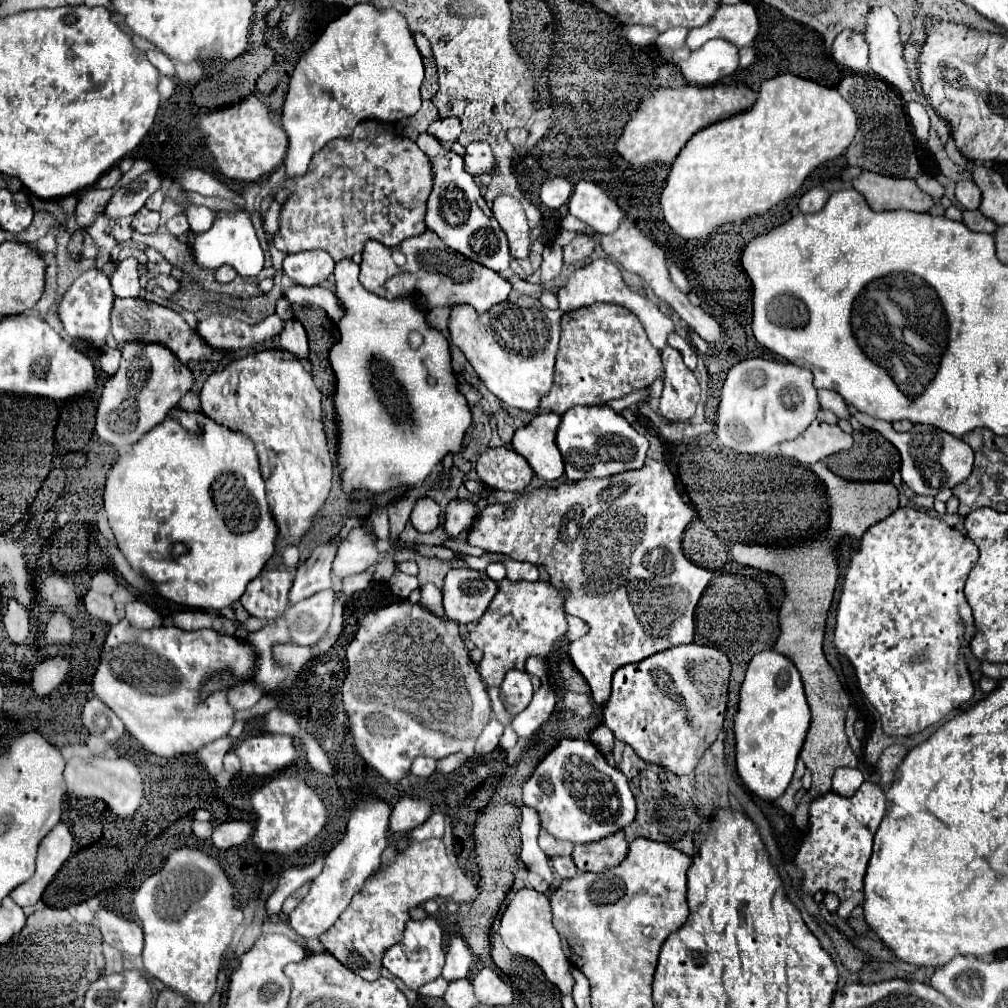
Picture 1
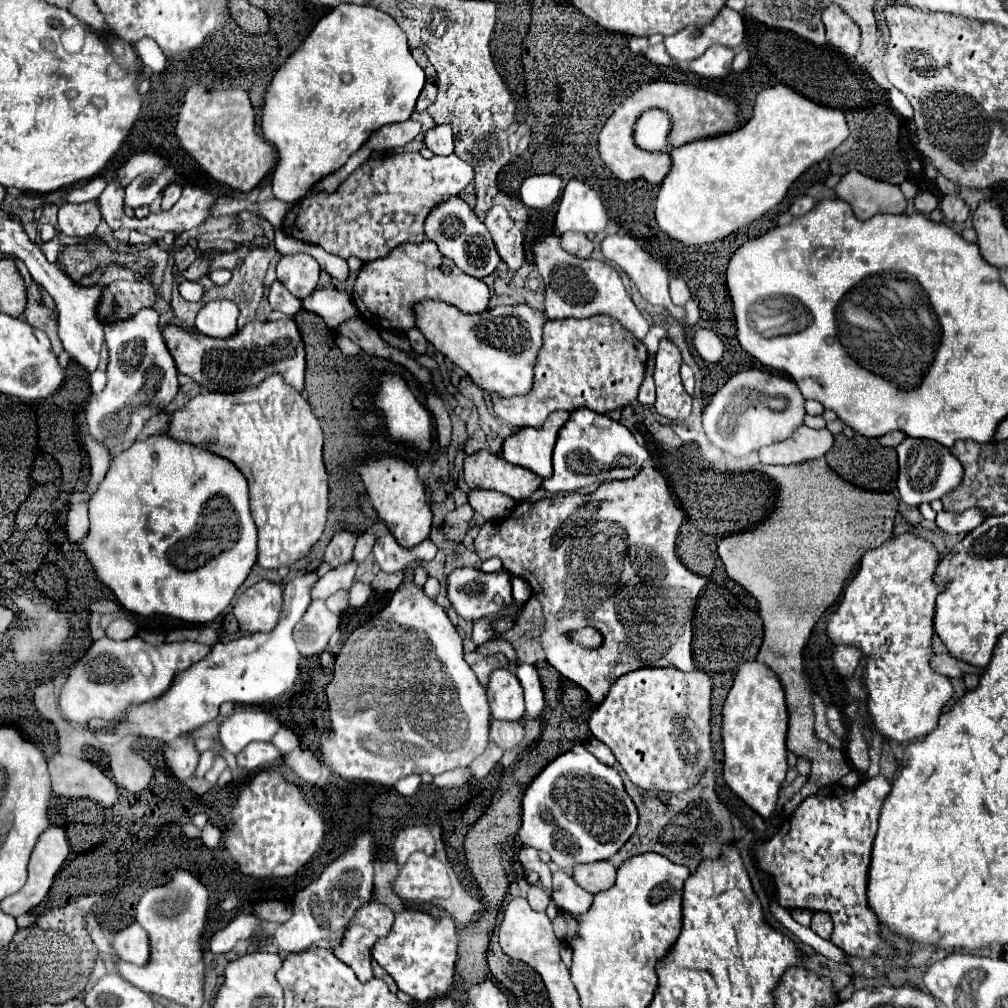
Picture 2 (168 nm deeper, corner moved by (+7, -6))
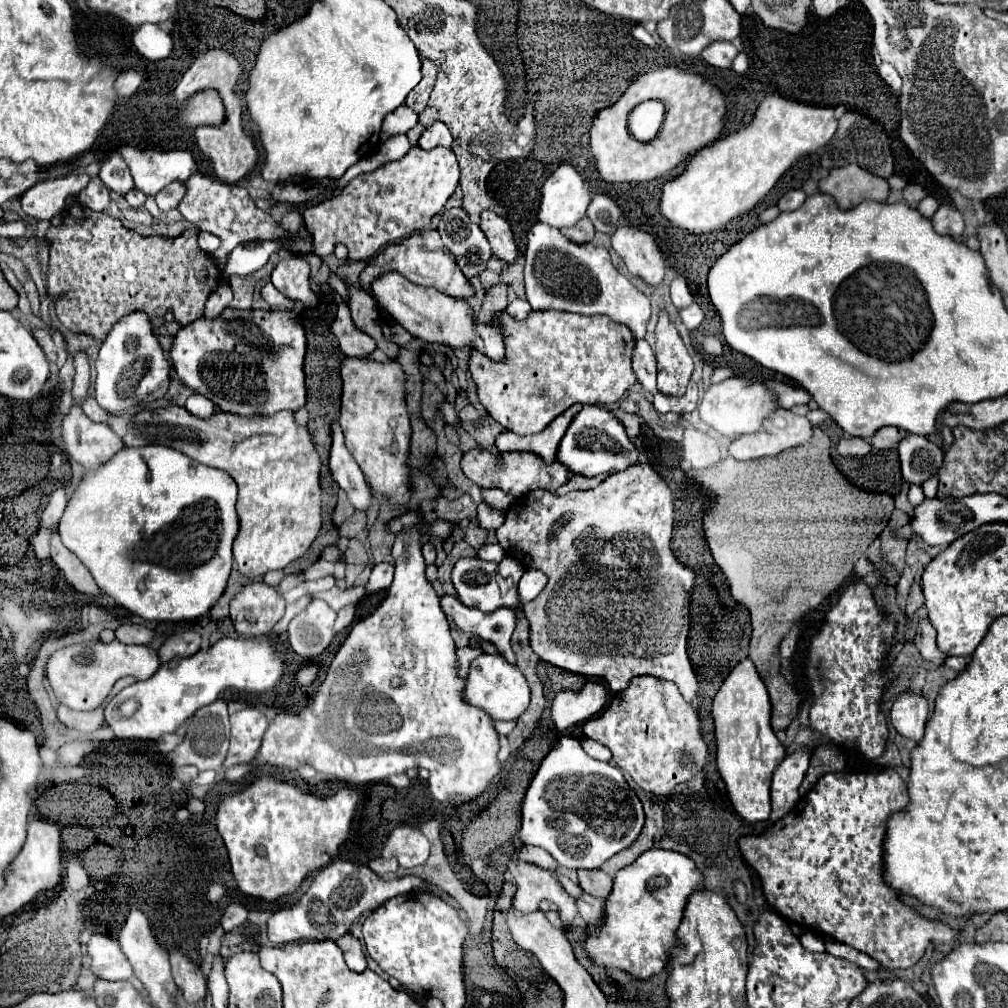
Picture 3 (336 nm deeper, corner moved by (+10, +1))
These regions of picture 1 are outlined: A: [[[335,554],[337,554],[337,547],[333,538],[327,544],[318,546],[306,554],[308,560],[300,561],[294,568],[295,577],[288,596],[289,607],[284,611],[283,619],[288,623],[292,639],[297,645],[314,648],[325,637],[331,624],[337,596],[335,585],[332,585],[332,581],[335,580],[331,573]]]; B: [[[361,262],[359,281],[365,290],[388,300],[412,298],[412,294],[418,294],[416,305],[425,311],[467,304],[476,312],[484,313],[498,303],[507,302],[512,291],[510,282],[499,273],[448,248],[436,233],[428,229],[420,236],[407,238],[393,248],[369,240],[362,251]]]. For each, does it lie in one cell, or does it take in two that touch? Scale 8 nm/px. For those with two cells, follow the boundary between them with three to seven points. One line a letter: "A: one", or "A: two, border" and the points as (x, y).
A: two, border (333, 589), (326, 588), (320, 590), (289, 606)
B: one

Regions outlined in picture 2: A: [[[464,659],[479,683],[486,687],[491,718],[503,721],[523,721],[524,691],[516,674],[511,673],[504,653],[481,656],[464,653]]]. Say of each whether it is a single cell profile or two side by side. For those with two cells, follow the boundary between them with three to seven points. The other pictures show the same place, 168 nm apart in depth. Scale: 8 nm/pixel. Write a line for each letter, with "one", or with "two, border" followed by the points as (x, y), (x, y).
A: two, border (507, 669), (496, 668), (488, 678), (486, 687)

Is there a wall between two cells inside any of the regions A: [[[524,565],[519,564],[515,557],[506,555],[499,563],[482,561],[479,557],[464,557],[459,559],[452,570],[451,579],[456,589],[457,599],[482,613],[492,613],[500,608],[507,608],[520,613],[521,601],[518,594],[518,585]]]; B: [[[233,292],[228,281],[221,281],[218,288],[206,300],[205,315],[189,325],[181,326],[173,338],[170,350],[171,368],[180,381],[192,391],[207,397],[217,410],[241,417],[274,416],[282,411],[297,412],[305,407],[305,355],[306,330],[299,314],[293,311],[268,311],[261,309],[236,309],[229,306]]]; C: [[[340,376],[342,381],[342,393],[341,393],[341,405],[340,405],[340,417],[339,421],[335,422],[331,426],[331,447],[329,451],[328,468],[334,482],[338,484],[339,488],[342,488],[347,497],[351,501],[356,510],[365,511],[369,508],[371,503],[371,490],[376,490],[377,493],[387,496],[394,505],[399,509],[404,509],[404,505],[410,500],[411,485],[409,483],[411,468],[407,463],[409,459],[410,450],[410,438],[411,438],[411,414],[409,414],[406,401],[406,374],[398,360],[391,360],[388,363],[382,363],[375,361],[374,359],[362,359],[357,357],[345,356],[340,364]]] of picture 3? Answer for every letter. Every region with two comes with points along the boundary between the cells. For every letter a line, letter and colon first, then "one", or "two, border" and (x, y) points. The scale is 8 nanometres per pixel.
A: one
B: two, border (229, 306), (215, 316), (203, 316)
C: two, border (338, 422), (344, 437), (345, 446), (363, 472), (365, 481), (371, 489)

